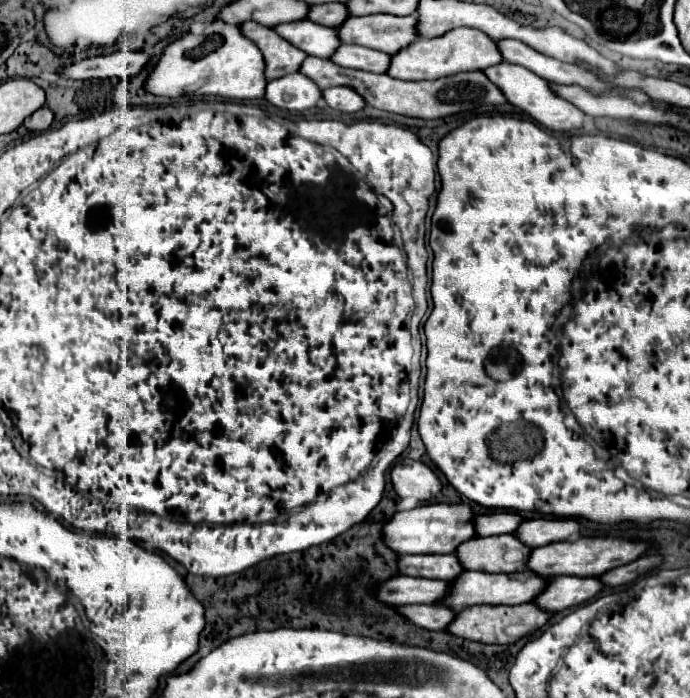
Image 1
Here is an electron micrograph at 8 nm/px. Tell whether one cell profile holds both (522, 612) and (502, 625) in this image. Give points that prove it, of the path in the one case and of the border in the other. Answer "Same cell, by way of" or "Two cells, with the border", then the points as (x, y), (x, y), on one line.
Same cell, by way of (512, 617)

